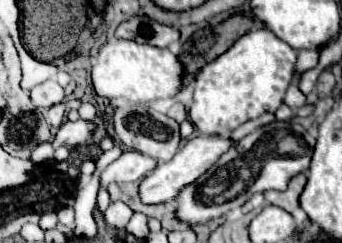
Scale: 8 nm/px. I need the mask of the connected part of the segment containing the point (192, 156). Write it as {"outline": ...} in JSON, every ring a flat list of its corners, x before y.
{"outline":[[199,136,199,138,193,138,189,140,181,150,179,154,175,154,175,158,171,162,163,162,159,164,151,174,147,174,143,178,143,182,139,184,139,198,143,204,163,204,163,202,169,202,169,200,175,200,179,196,179,192,193,184,201,174,205,174,211,164,221,156,225,154,227,150,231,148,231,140,227,138,221,138,221,136,215,136,215,138,207,138,207,136]]}

